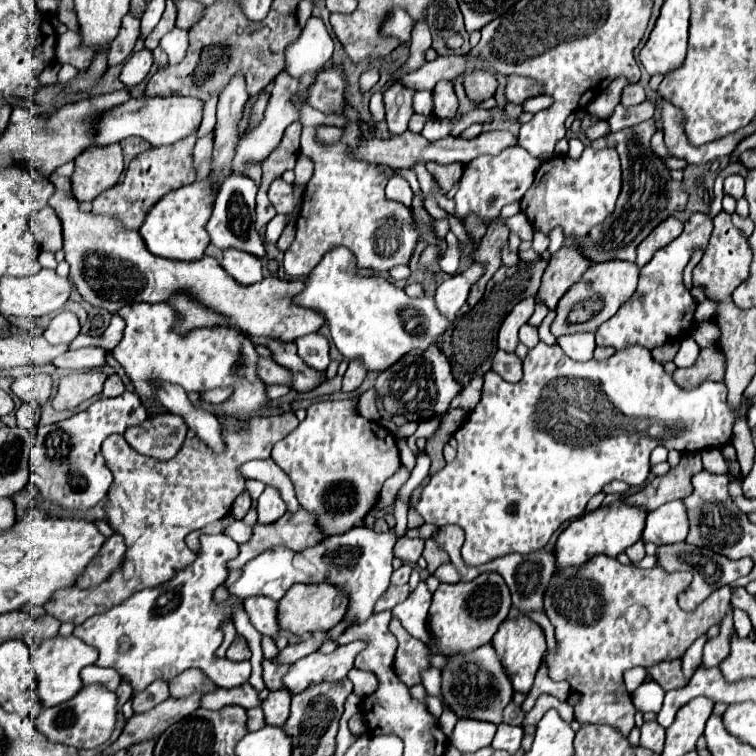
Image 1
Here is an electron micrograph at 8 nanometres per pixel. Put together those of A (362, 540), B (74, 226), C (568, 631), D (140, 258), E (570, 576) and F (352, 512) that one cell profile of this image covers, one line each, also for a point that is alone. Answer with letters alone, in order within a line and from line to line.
A
B D
C E
F

